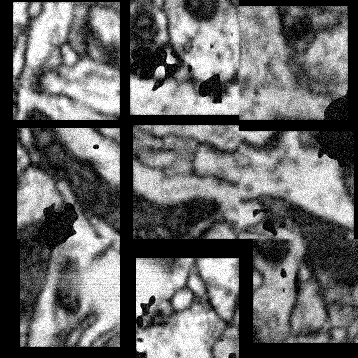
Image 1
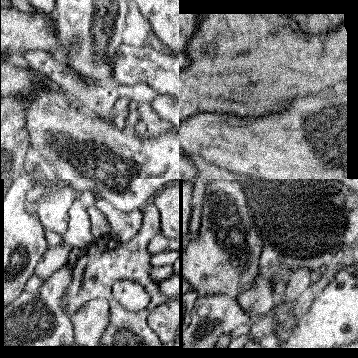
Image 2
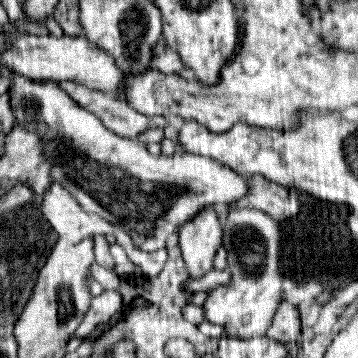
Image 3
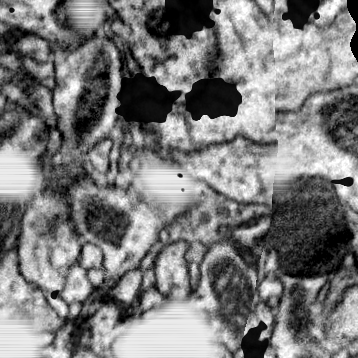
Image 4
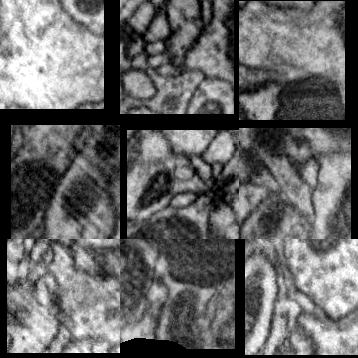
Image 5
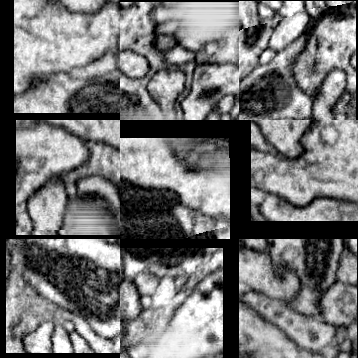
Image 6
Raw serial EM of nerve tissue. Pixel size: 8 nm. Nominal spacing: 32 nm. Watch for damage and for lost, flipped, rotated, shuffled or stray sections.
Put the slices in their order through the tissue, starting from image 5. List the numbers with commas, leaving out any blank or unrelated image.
5, 4, 2, 6, 3, 1

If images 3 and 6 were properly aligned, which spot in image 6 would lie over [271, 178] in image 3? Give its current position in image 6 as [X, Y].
[117, 142]

